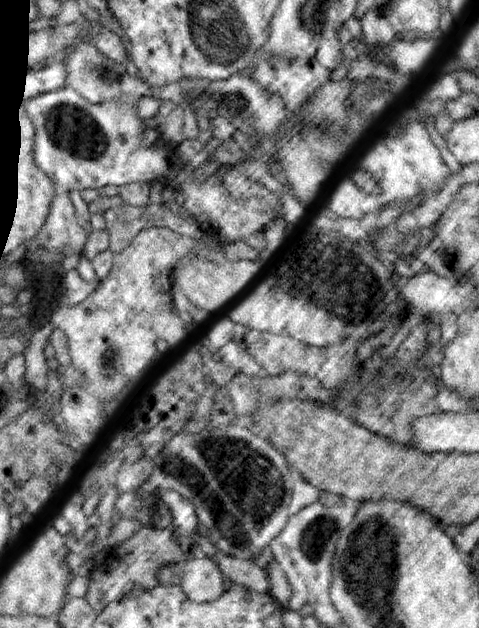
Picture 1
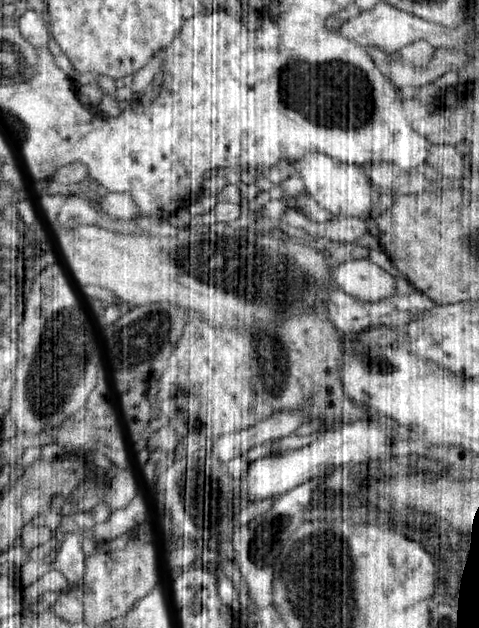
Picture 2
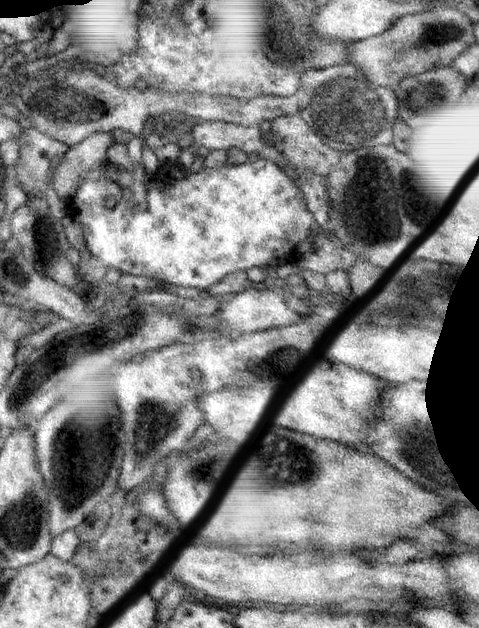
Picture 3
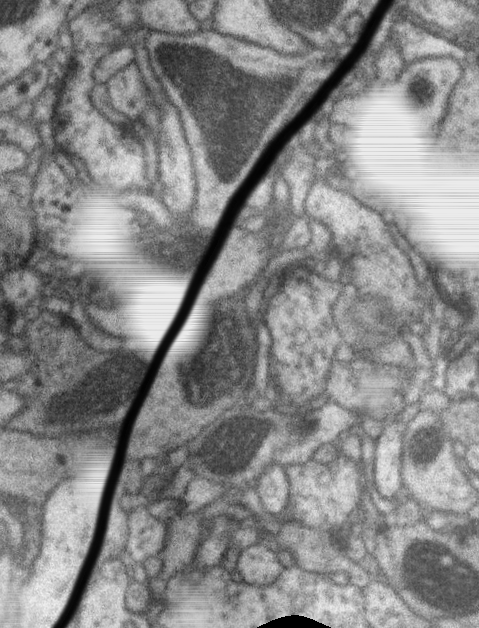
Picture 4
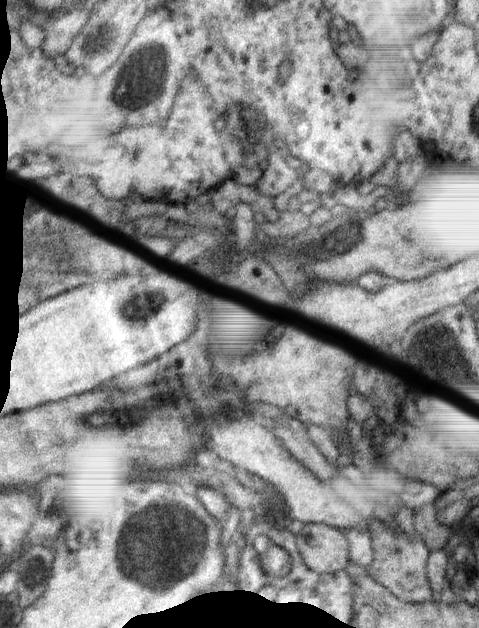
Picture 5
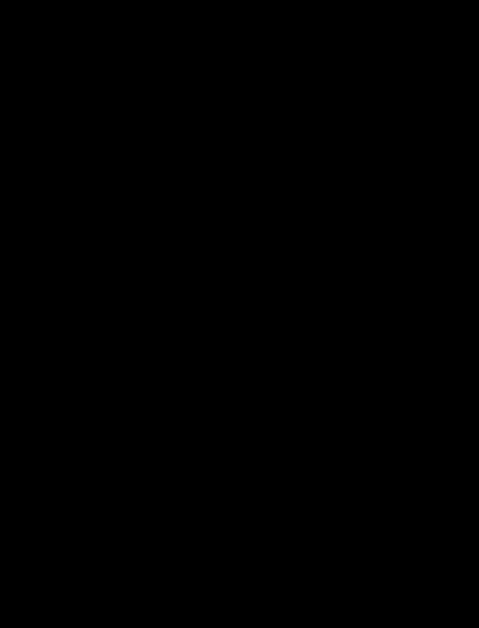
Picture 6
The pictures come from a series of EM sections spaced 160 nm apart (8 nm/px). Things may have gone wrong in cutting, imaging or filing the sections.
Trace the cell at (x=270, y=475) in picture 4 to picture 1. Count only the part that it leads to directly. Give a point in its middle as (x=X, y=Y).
(x=187, y=518)

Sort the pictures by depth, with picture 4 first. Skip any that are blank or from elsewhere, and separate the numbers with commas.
4, 1, 2, 5, 3

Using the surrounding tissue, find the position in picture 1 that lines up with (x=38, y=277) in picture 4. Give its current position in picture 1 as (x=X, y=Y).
(x=460, y=296)

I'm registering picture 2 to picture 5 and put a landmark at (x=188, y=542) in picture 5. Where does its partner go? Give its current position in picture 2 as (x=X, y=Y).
(x=285, y=583)

